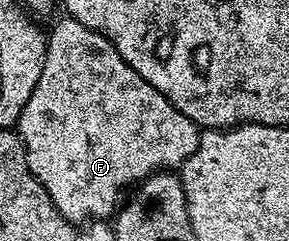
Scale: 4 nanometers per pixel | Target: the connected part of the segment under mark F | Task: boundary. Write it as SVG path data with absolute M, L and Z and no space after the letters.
M63 17L63 20L52 31L49 31L47 35L45 65L41 69L41 77L37 81L29 101L25 101L25 109L21 109L17 124L17 134L25 145L25 153L27 154L29 169L33 173L33 177L43 186L45 193L49 193L53 205L57 205L59 212L71 224L83 225L88 221L110 220L116 214L117 208L124 198L123 187L128 186L127 188L130 188L132 185L138 185L143 180L150 178L151 175L158 175L166 172L168 169L182 168L184 161L197 149L201 131L200 128L195 126L193 120L185 117L185 113L181 113L161 92L153 89L153 85L149 85L149 81L145 81L145 77L141 77L135 72L121 57L121 53L117 53L117 49L104 35L89 29L85 25L81 25L81 21Z

